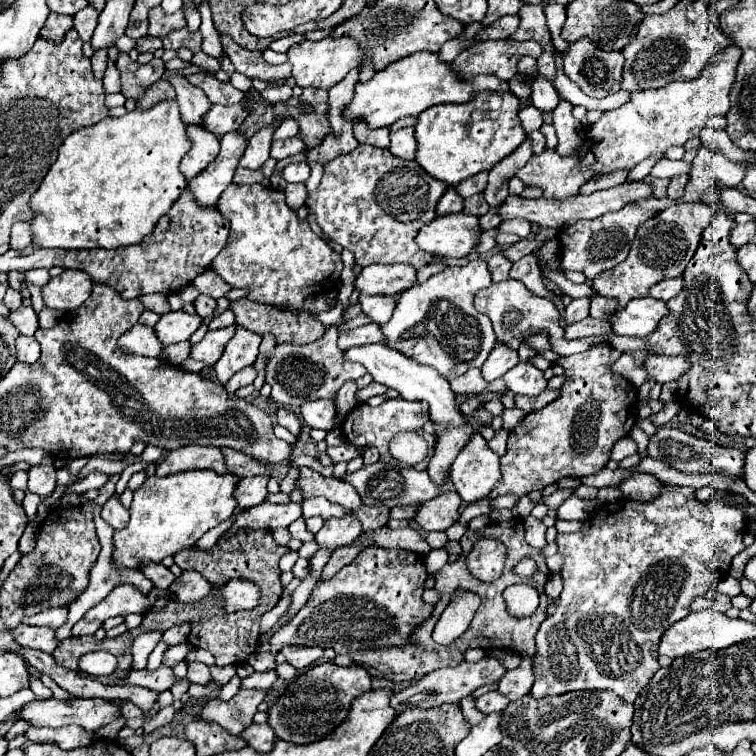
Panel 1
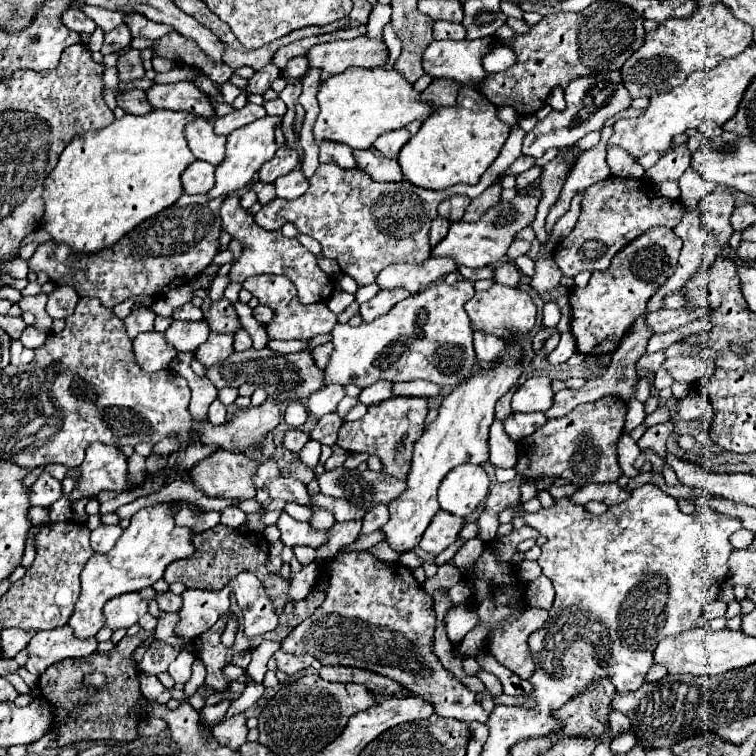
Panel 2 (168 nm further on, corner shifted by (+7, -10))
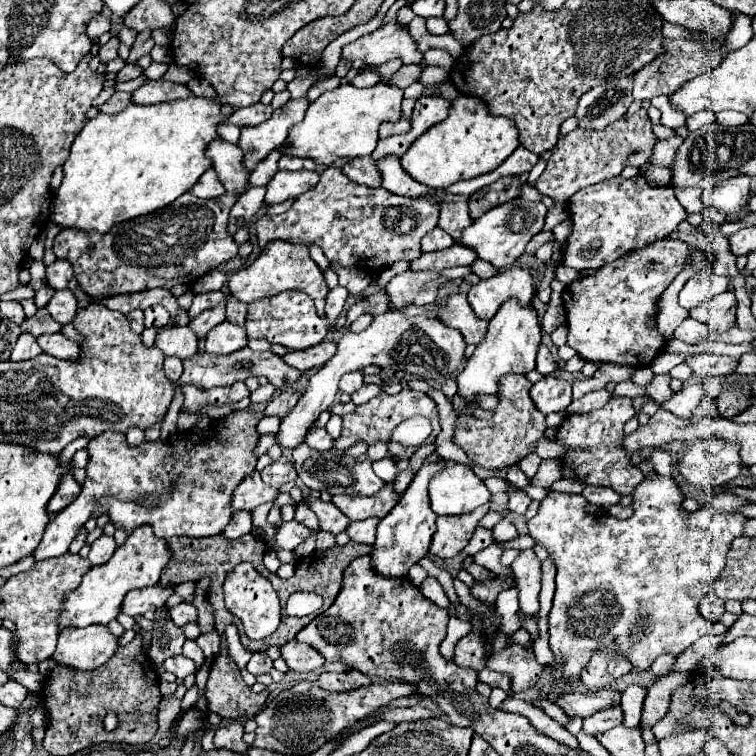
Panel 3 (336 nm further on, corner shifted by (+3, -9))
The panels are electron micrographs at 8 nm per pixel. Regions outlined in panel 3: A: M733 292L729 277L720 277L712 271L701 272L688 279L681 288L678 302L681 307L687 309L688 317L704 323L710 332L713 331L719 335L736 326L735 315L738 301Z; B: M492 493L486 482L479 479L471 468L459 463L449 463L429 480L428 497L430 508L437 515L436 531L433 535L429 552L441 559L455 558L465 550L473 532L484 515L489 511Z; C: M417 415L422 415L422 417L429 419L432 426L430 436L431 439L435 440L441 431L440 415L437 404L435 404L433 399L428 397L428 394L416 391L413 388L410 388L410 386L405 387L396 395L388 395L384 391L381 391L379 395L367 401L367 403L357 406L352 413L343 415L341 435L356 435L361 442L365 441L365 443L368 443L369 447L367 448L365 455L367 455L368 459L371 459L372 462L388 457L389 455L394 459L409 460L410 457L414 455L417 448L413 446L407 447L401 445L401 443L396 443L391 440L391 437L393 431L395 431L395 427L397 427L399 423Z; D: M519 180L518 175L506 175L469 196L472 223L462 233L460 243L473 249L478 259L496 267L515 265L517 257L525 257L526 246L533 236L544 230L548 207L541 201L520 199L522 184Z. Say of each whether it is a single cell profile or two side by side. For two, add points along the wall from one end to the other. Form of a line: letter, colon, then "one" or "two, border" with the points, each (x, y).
A: two, border (731, 289), (724, 290), (709, 298), (703, 304), (688, 312)
B: two, border (487, 503), (485, 502), (472, 511), (464, 512), (460, 515), (437, 516)
C: two, border (369, 446), (378, 440), (382, 440), (387, 444), (389, 454)
D: two, border (518, 198), (497, 204), (472, 221)

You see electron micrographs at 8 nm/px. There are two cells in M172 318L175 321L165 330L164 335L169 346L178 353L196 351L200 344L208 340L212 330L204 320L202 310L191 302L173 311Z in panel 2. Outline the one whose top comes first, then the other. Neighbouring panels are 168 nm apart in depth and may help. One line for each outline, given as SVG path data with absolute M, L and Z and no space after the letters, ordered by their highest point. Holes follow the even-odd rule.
M191 302L185 303L180 309L173 311L174 320L198 321L204 319L204 313L199 307L195 307Z
M204 319L198 321L175 320L165 330L164 335L169 346L180 353L189 350L196 351L200 344L208 340L211 331Z

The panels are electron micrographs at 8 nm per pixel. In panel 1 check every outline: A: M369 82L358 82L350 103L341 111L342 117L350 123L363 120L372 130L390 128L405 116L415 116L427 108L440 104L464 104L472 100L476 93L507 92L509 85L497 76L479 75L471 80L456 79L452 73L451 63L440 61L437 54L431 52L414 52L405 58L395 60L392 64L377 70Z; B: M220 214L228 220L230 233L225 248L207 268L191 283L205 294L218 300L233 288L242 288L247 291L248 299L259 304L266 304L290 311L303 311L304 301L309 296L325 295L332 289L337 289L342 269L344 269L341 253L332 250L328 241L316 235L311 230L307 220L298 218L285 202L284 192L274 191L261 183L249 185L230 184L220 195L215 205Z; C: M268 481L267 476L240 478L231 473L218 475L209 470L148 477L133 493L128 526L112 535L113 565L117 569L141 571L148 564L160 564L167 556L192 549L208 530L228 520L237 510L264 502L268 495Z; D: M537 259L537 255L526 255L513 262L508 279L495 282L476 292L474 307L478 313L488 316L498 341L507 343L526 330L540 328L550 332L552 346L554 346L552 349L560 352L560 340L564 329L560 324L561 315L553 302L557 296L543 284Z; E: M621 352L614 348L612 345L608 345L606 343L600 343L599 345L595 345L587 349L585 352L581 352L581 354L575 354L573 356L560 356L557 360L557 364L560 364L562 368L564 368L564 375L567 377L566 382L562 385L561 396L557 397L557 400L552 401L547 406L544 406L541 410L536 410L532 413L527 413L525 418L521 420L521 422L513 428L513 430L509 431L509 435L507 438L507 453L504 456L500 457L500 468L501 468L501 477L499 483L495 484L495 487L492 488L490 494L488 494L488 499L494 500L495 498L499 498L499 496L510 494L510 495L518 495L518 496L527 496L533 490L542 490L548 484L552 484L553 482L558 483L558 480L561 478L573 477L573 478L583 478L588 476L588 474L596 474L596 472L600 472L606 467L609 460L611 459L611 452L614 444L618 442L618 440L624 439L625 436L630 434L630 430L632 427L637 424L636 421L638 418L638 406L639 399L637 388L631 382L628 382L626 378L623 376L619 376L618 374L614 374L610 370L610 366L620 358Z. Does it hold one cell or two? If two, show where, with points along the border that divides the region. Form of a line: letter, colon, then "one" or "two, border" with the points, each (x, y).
A: one
B: two, border (211, 267), (222, 278), (233, 287)
C: two, border (240, 478), (234, 488), (235, 504), (238, 509)
D: two, border (509, 278), (518, 279), (537, 295), (545, 296), (552, 301)
E: one

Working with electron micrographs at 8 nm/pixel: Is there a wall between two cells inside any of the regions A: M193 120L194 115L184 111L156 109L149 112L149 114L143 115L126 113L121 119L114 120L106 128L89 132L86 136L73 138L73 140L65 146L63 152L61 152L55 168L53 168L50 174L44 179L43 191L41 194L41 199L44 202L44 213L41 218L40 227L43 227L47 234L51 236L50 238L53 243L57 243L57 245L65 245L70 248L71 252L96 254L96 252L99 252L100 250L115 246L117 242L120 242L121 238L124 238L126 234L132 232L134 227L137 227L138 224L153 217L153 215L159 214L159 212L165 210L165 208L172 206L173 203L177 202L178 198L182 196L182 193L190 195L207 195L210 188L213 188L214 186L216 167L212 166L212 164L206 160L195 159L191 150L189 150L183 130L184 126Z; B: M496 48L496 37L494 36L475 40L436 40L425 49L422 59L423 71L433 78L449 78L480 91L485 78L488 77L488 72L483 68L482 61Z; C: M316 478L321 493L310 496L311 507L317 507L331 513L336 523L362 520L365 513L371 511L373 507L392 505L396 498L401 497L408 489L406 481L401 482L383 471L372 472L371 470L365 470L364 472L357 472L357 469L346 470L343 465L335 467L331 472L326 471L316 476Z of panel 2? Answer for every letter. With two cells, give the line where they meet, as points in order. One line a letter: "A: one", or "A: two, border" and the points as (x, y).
A: two, border (196, 159), (180, 174), (180, 184), (183, 192)
B: one
C: two, border (321, 493), (348, 499), (365, 512)

